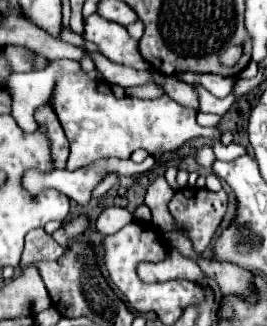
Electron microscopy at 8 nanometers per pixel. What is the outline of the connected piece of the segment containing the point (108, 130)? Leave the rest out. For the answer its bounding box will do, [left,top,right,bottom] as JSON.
[49,72,247,170]

